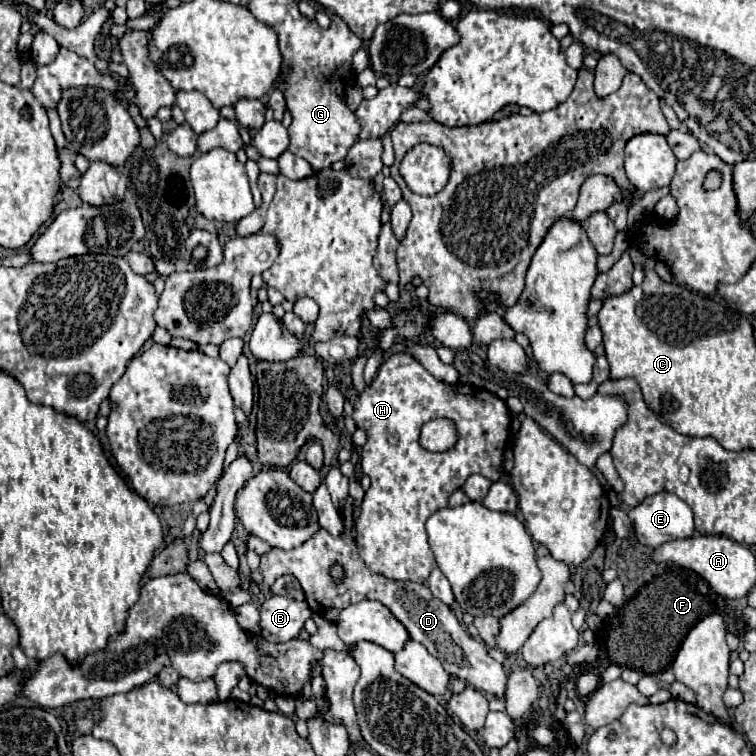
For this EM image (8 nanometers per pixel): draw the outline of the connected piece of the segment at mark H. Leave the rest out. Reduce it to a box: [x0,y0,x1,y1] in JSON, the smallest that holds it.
[354,354,512,584]

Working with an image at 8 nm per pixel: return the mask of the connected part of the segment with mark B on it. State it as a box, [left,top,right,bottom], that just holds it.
[260,596,312,644]

